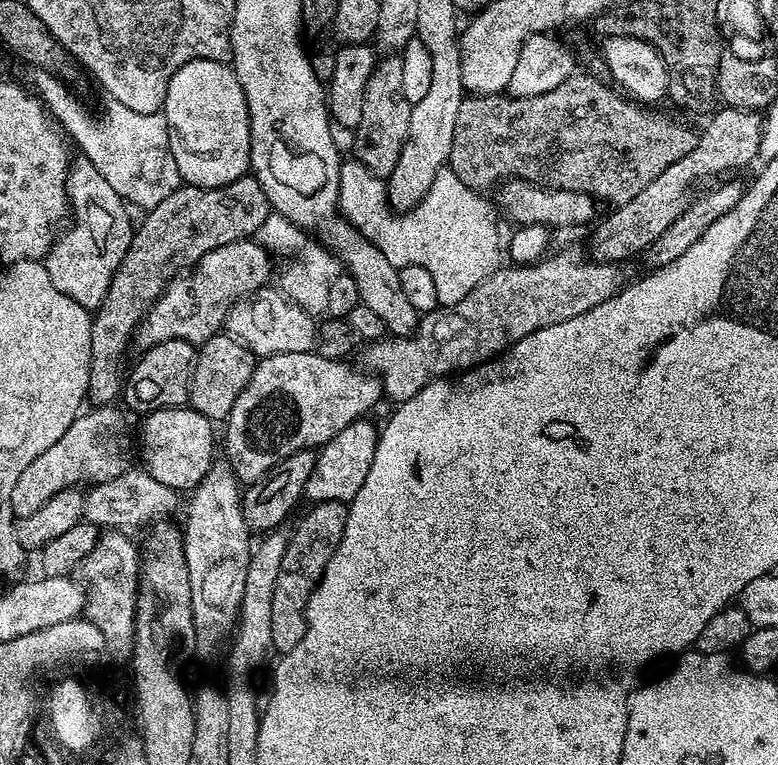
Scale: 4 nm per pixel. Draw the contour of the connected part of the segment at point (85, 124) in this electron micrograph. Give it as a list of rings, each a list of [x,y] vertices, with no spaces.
[[[37,67],[31,71],[31,87],[43,100],[52,118],[84,151],[81,152],[83,159],[92,163],[94,170],[98,170],[98,174],[118,190],[125,202],[147,210],[158,206],[162,198],[170,198],[170,194],[181,187],[180,171],[170,150],[168,123],[163,111],[138,114],[138,110],[130,110],[130,106],[122,106],[122,102],[109,99],[108,109],[96,120],[95,114],[59,80],[61,77],[57,73]]]

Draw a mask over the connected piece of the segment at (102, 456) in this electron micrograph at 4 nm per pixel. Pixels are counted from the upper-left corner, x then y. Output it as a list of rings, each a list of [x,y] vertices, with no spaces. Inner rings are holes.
[[[96,406],[88,411],[76,417],[75,422],[66,430],[66,434],[62,434],[62,438],[58,438],[58,442],[54,442],[54,446],[50,446],[46,454],[38,454],[38,458],[34,458],[34,462],[30,462],[30,466],[26,466],[22,474],[18,474],[18,482],[14,482],[14,490],[10,493],[10,506],[18,518],[38,514],[38,510],[42,510],[42,506],[46,506],[50,498],[54,498],[67,488],[110,482],[110,478],[118,478],[133,467],[134,432],[133,429],[132,432],[128,429],[127,418],[116,409],[116,406]]]

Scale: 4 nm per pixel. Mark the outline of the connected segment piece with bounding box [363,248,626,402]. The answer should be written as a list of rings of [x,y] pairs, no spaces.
[[[564,248],[557,256],[549,255],[535,264],[519,266],[502,266],[490,278],[486,278],[462,302],[447,306],[438,306],[432,312],[423,313],[419,317],[416,331],[408,336],[392,336],[383,340],[373,340],[364,352],[363,367],[375,375],[381,382],[382,392],[395,402],[403,402],[414,398],[418,390],[422,390],[433,380],[451,377],[453,374],[467,372],[487,360],[513,348],[519,340],[534,334],[534,330],[542,330],[546,326],[554,326],[558,322],[566,322],[570,318],[578,318],[578,314],[586,314],[586,310],[594,310],[606,298],[625,287],[626,279],[620,273],[619,263],[606,264],[594,260],[580,248]]]

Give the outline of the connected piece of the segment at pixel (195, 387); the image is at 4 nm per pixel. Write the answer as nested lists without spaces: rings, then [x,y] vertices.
[[[217,334],[211,336],[208,341],[199,345],[196,362],[192,365],[190,379],[188,381],[188,400],[190,407],[213,422],[227,421],[230,410],[234,406],[234,402],[238,402],[238,394],[242,394],[242,390],[246,390],[246,382],[250,382],[250,374],[254,374],[257,357],[247,352],[234,337],[227,334]]]

